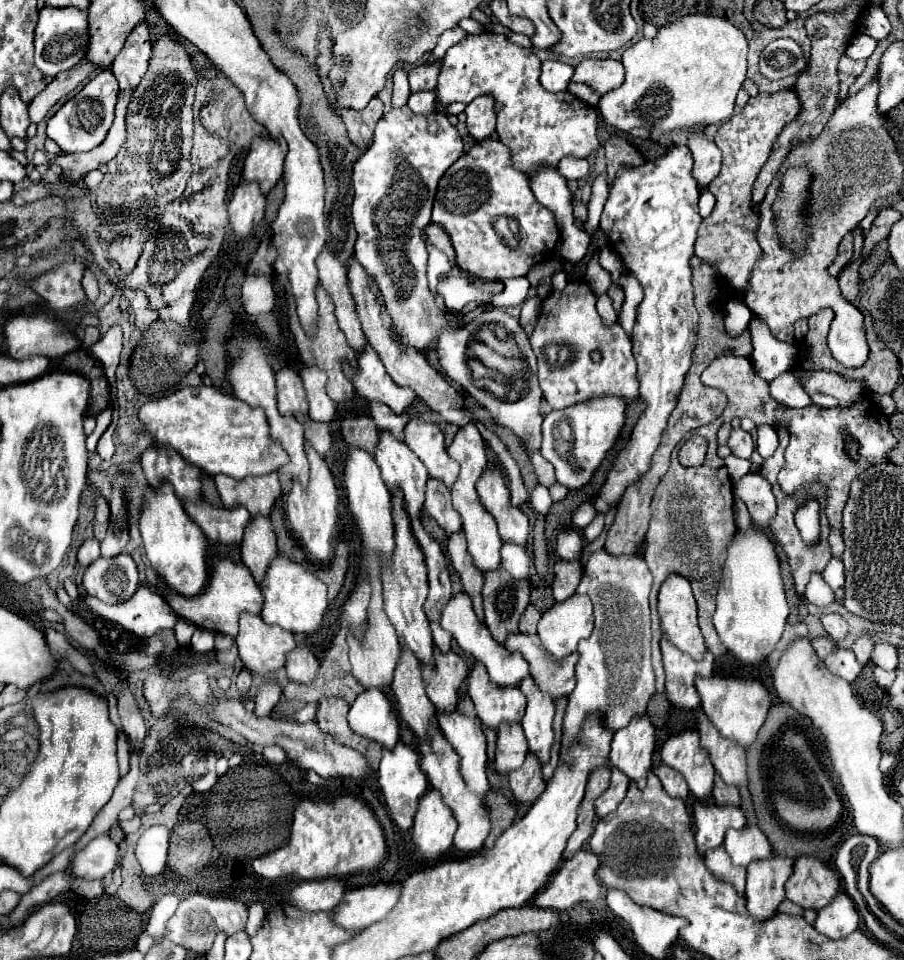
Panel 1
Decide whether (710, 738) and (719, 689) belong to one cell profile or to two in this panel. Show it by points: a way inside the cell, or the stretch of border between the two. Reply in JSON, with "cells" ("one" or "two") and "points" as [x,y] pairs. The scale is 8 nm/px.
{"cells":"two","points":[[700,707],[707,715],[710,723],[713,723],[713,726],[721,733],[721,736],[734,740],[746,751]]}

